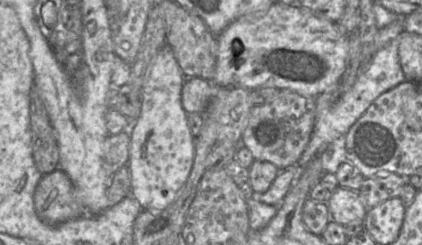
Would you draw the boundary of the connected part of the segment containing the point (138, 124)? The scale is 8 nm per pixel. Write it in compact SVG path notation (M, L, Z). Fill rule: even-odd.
M170 46L156 55L141 88L142 105L139 118L132 123L128 166L131 175L131 196L143 209L163 210L177 197L192 170L195 141L181 102L186 80Z

